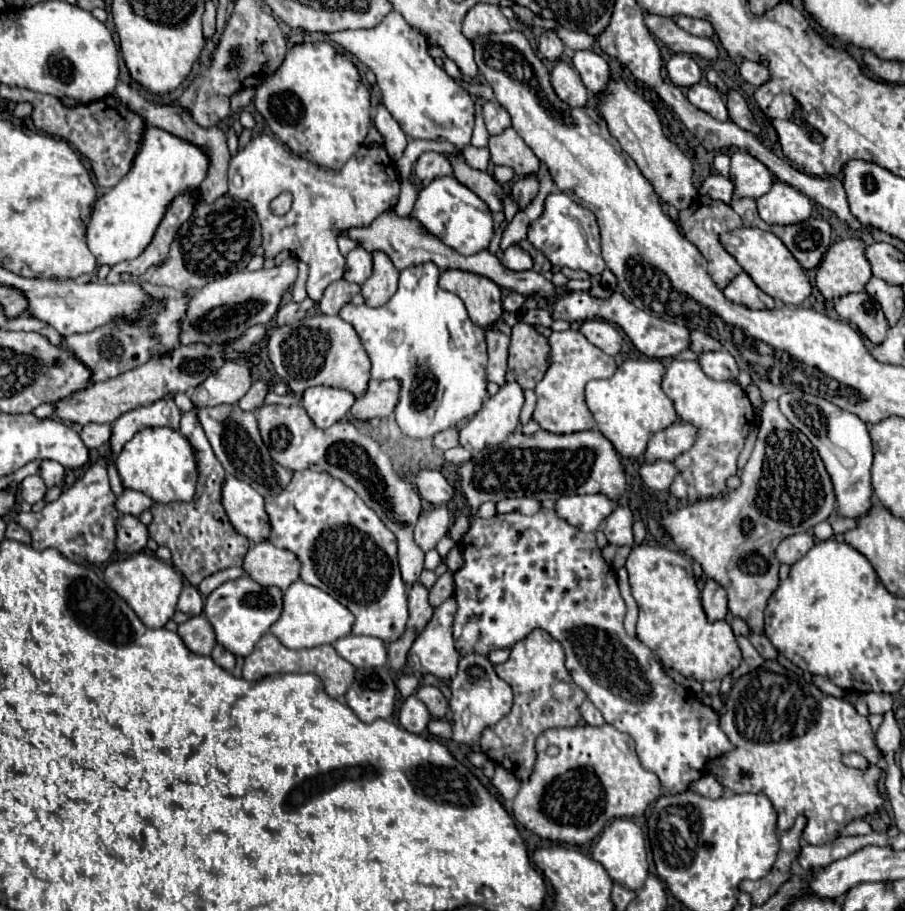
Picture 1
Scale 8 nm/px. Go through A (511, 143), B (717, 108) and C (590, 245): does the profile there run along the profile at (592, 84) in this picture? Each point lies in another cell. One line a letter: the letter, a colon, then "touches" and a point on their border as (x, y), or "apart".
A: apart
B: apart
C: apart

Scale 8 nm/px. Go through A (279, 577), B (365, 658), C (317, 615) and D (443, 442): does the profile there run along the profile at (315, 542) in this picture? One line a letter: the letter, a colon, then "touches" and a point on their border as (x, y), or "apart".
A: touches (289, 551)
B: touches (370, 635)
C: touches (334, 598)
D: apart

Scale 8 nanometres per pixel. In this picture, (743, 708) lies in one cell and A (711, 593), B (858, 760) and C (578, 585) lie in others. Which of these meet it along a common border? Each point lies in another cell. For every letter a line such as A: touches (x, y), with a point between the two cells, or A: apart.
A: apart
B: touches (856, 767)
C: touches (729, 741)

